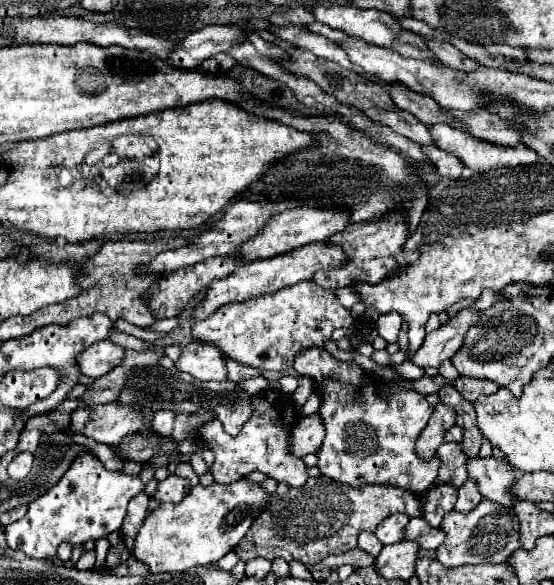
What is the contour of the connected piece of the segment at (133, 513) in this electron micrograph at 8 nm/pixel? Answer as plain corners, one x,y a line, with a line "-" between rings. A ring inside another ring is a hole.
140,492
140,494
136,494
136,498
132,498
132,502
128,504
128,512
126,512
126,518
124,518
124,524
122,524
122,538
124,538
124,544
128,546
128,550
132,550
136,532
138,532
138,528
142,526
142,520
146,518
148,502
150,502
148,494
146,494
146,492

